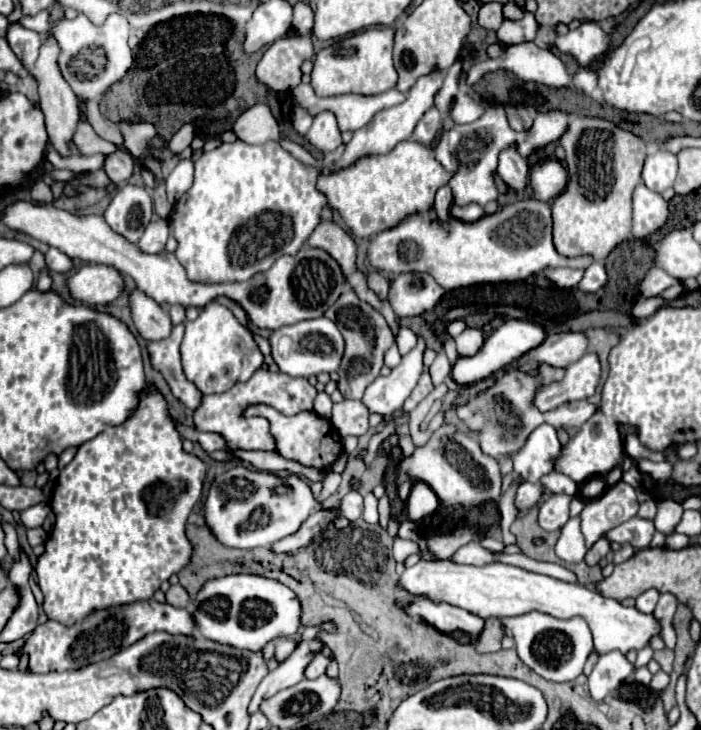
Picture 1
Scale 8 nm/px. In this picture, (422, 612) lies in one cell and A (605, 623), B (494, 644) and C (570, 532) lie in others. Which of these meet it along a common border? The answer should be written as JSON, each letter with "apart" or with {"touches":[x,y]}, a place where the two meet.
{"A":{"touches":[450,605]},"B":{"touches":[483,629]},"C":"apart"}

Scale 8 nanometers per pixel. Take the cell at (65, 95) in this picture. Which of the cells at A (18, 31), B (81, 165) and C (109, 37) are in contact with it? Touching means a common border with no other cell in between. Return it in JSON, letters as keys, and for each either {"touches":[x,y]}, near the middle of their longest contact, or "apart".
{"A":{"touches":[38,53]},"B":{"touches":[58,151]},"C":{"touches":[59,67]}}

